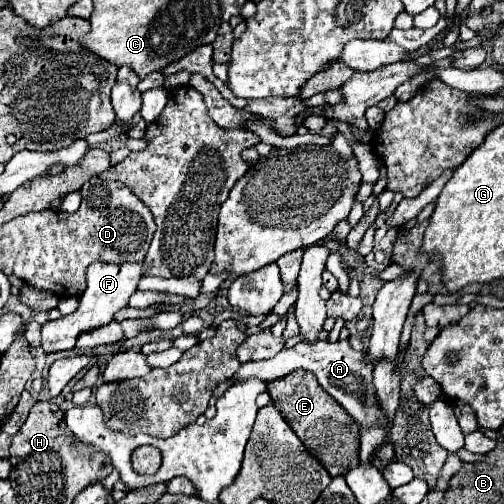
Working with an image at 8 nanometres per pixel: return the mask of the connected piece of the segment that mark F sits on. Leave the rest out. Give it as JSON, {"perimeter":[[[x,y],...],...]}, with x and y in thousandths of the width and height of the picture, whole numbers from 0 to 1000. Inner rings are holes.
{"perimeter":[[[185,520],[173,532],[173,575],[157,587],[157,607],[145,623],[121,627],[117,635],[97,635],[81,647],[81,671],[85,671],[85,694],[89,698],[117,698],[117,694],[141,694],[149,690],[153,671],[165,663],[165,655],[192,655],[208,643],[216,643],[232,615],[252,607],[256,587],[268,579],[276,552],[284,548],[284,524],[204,524]]]}

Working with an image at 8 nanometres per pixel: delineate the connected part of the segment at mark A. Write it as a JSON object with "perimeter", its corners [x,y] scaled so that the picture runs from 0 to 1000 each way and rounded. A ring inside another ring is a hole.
{"perimeter":[[[633,675],[625,687],[613,687],[605,679],[593,679],[581,690],[562,690],[550,706],[534,714],[514,714],[514,718],[486,718],[478,730],[458,746],[458,758],[482,758],[486,750],[518,750],[518,758],[538,758],[550,750],[569,746],[573,738],[601,730],[613,734],[629,746],[637,770],[661,786],[712,841],[740,841],[748,829],[756,829],[756,813],[744,798],[740,782],[740,726],[720,722],[724,698],[704,698],[692,683],[692,675],[673,675],[665,683]]]}

